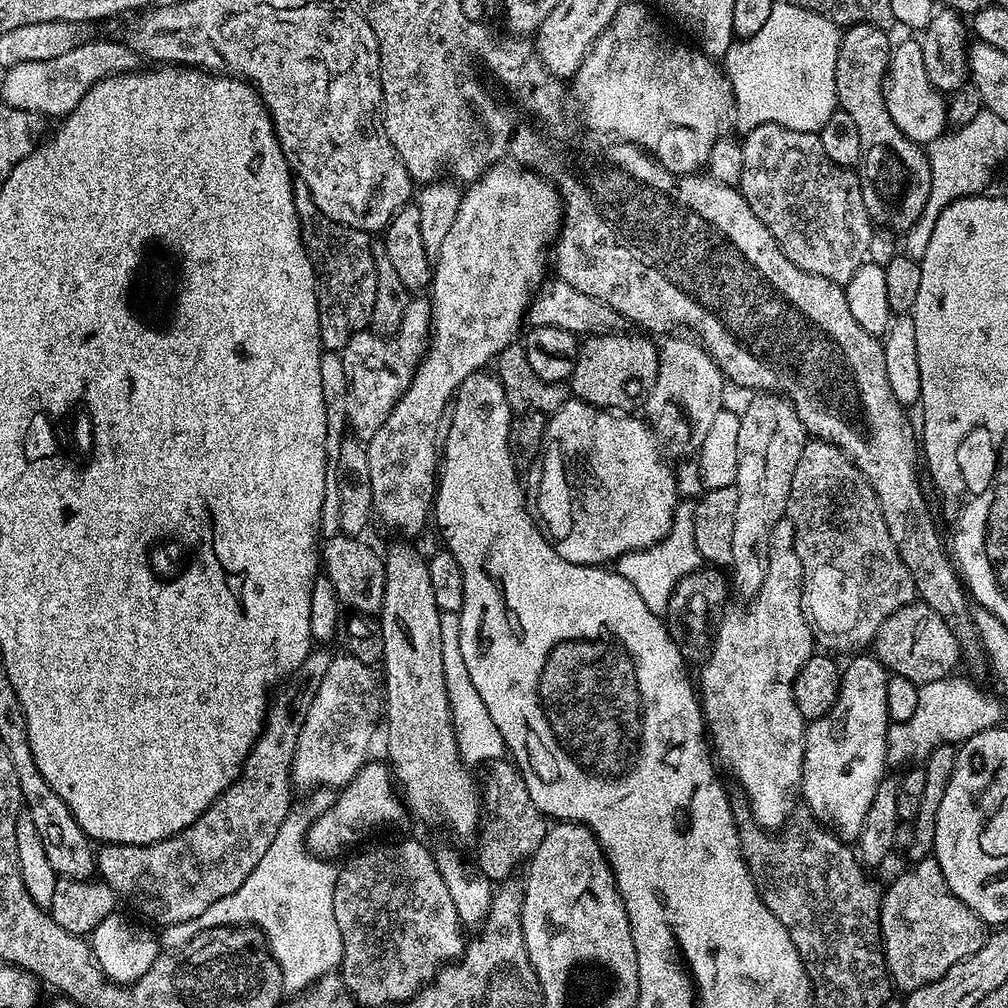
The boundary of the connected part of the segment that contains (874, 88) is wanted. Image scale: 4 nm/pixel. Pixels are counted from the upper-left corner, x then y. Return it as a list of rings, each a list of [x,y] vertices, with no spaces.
[[[850,24],[843,29],[838,58],[834,66],[836,79],[836,102],[839,111],[850,114],[858,129],[858,139],[862,152],[858,165],[860,178],[860,199],[863,207],[868,208],[904,208],[904,224],[913,225],[924,212],[931,188],[931,162],[928,153],[919,144],[915,144],[898,126],[894,126],[894,118],[890,118],[890,110],[886,110],[884,97],[884,78],[888,75],[888,59],[892,56],[893,41],[888,41],[889,33],[873,24]]]

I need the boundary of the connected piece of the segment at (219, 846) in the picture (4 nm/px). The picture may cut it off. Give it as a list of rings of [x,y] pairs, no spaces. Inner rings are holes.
[[[320,646],[309,652],[302,666],[298,666],[271,697],[268,715],[264,717],[264,731],[256,739],[256,745],[248,749],[243,772],[194,823],[186,826],[186,830],[153,844],[105,844],[96,852],[99,879],[109,884],[121,901],[129,900],[145,916],[145,921],[153,920],[148,922],[159,926],[199,921],[214,902],[234,894],[234,890],[250,878],[254,866],[262,862],[262,854],[270,850],[270,842],[274,842],[274,834],[282,830],[282,822],[286,822],[286,814],[294,801],[292,767],[298,738],[302,734],[302,722],[306,722],[314,694],[318,694],[318,686],[322,686],[322,678],[326,678],[326,670],[330,670],[333,653],[324,648],[327,647]]]

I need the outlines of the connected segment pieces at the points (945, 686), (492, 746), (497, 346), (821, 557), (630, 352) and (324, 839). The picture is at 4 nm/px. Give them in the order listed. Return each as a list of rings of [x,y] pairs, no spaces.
[[[961,674],[947,680],[926,682],[918,687],[918,704],[906,722],[889,723],[886,728],[884,749],[888,764],[911,765],[918,761],[918,753],[930,755],[939,744],[959,745],[987,728],[997,727],[1000,720],[1001,701],[991,696],[984,688],[979,688],[972,680]]]
[[[441,612],[440,625],[442,626],[442,670],[446,674],[446,694],[450,698],[450,714],[461,760],[470,766],[499,760],[506,752],[504,739],[502,734],[498,734],[494,726],[494,718],[490,718],[490,710],[486,710],[486,702],[482,702],[470,673],[466,671],[466,661],[462,659],[459,615],[454,612]]]
[[[501,162],[490,168],[479,180],[475,181],[472,187],[469,187],[472,188],[469,192],[465,191],[461,195],[458,218],[454,218],[454,226],[450,226],[450,234],[446,234],[446,239],[442,241],[432,269],[432,283],[430,285],[432,316],[430,315],[430,339],[427,341],[426,351],[416,366],[416,372],[412,376],[412,381],[408,383],[408,389],[402,394],[402,398],[394,406],[394,410],[390,410],[390,418],[386,418],[386,422],[382,422],[382,430],[378,430],[378,434],[374,434],[374,438],[370,438],[366,442],[375,519],[377,521],[380,519],[386,527],[393,528],[400,535],[397,537],[400,538],[412,538],[408,536],[418,535],[427,524],[430,524],[430,513],[434,508],[434,497],[438,483],[438,441],[442,436],[442,421],[453,403],[457,390],[466,378],[470,378],[470,374],[479,372],[485,366],[491,365],[497,354],[506,350],[506,346],[513,344],[521,335],[520,320],[522,324],[528,311],[528,305],[534,295],[534,289],[542,280],[542,275],[540,276],[540,271],[544,268],[544,240],[540,237],[540,183],[542,180],[535,171],[525,170],[523,167],[520,167],[521,169],[511,168],[510,165],[511,163]]]
[[[815,438],[809,439],[802,450],[802,458],[798,458],[798,466],[794,466],[794,478],[790,482],[790,494],[788,495],[787,519],[791,520],[794,526],[794,550],[798,550],[798,562],[802,562],[802,574],[804,575],[804,614],[808,617],[809,624],[818,633],[818,644],[824,650],[836,652],[848,652],[847,654],[856,654],[875,641],[878,630],[890,614],[894,614],[902,606],[913,603],[917,599],[914,578],[910,578],[910,570],[906,570],[906,562],[898,554],[894,542],[890,542],[890,530],[882,518],[882,510],[878,506],[878,498],[874,490],[866,482],[862,473],[853,466],[832,444],[827,444],[824,440]]]
[[[592,334],[585,339],[588,341],[581,346],[580,353],[574,356],[570,368],[570,392],[575,399],[605,410],[632,410],[636,403],[637,407],[647,397],[648,391],[654,386],[660,365],[657,345],[652,345],[648,341],[651,339],[644,334],[620,335]]]
[[[372,760],[361,768],[347,787],[341,789],[333,806],[318,815],[308,828],[306,843],[313,855],[333,859],[366,836],[392,827],[403,816],[406,816],[406,808],[397,792],[389,767],[385,763]]]

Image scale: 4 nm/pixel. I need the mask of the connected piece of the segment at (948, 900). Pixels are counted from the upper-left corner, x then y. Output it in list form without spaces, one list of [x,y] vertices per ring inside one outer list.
[[[929,854],[917,860],[889,888],[883,889],[880,898],[880,947],[884,949],[884,962],[888,976],[901,993],[907,994],[940,980],[950,966],[974,954],[984,945],[986,925],[946,886],[946,878],[938,866],[935,855]]]

